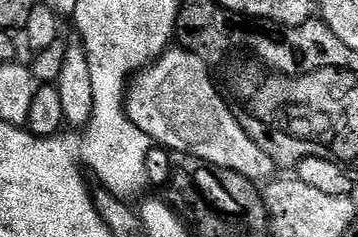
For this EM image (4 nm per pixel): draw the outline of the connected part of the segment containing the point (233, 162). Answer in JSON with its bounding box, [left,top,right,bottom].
[129,48,277,178]

